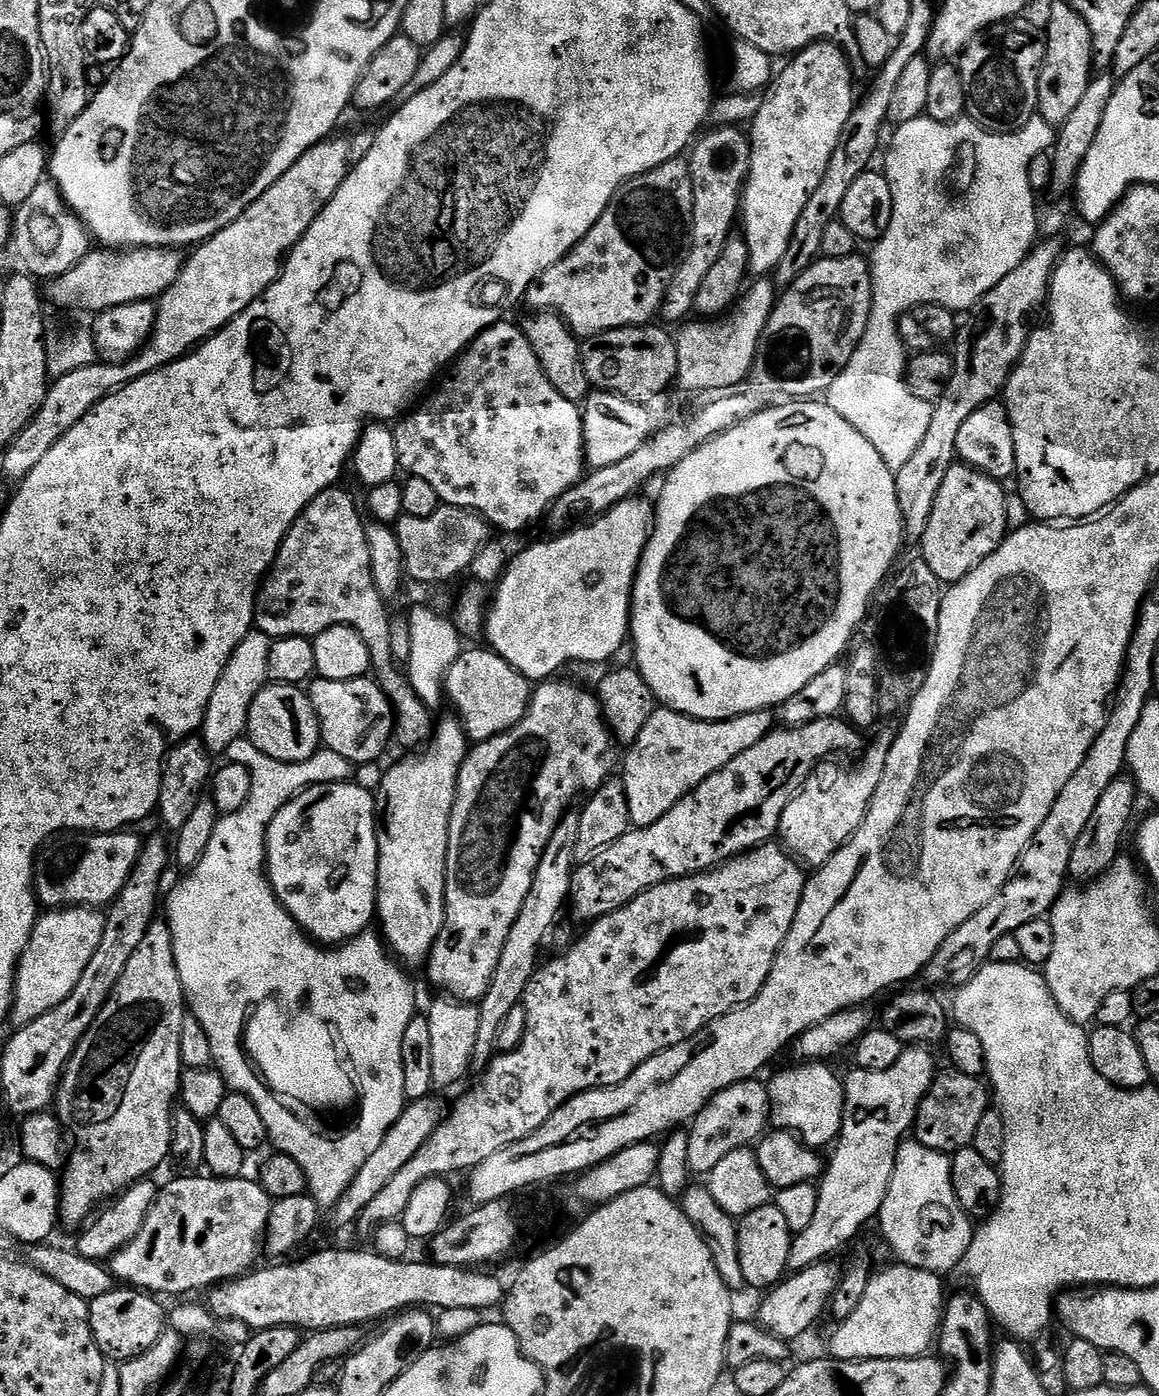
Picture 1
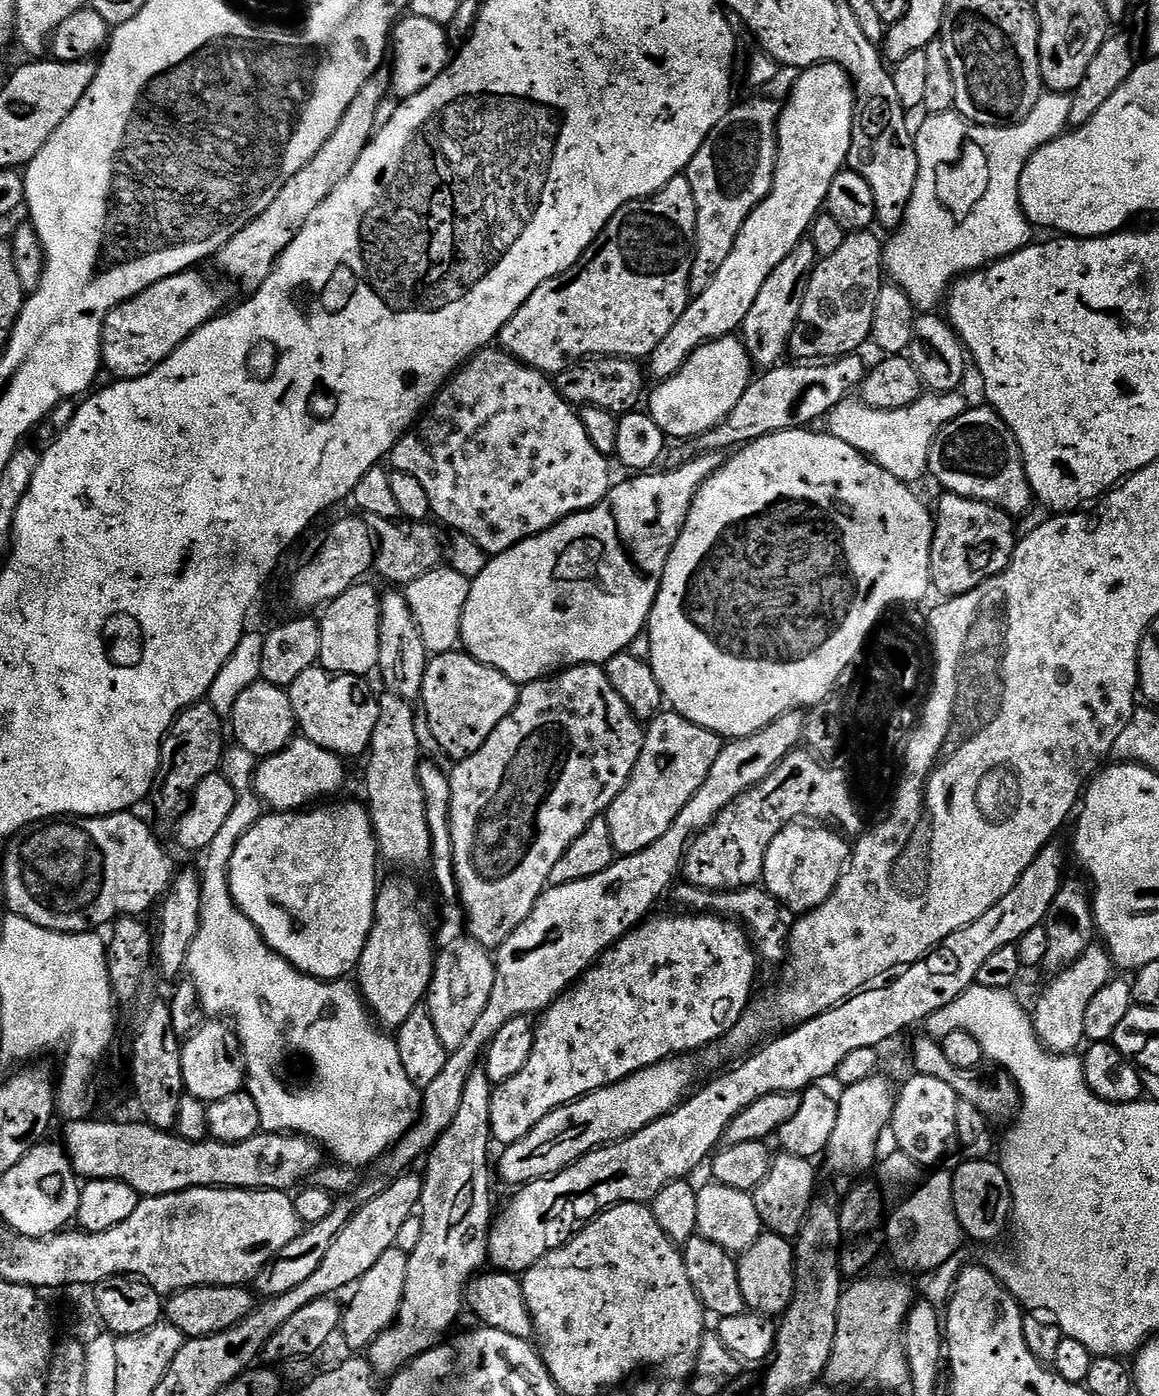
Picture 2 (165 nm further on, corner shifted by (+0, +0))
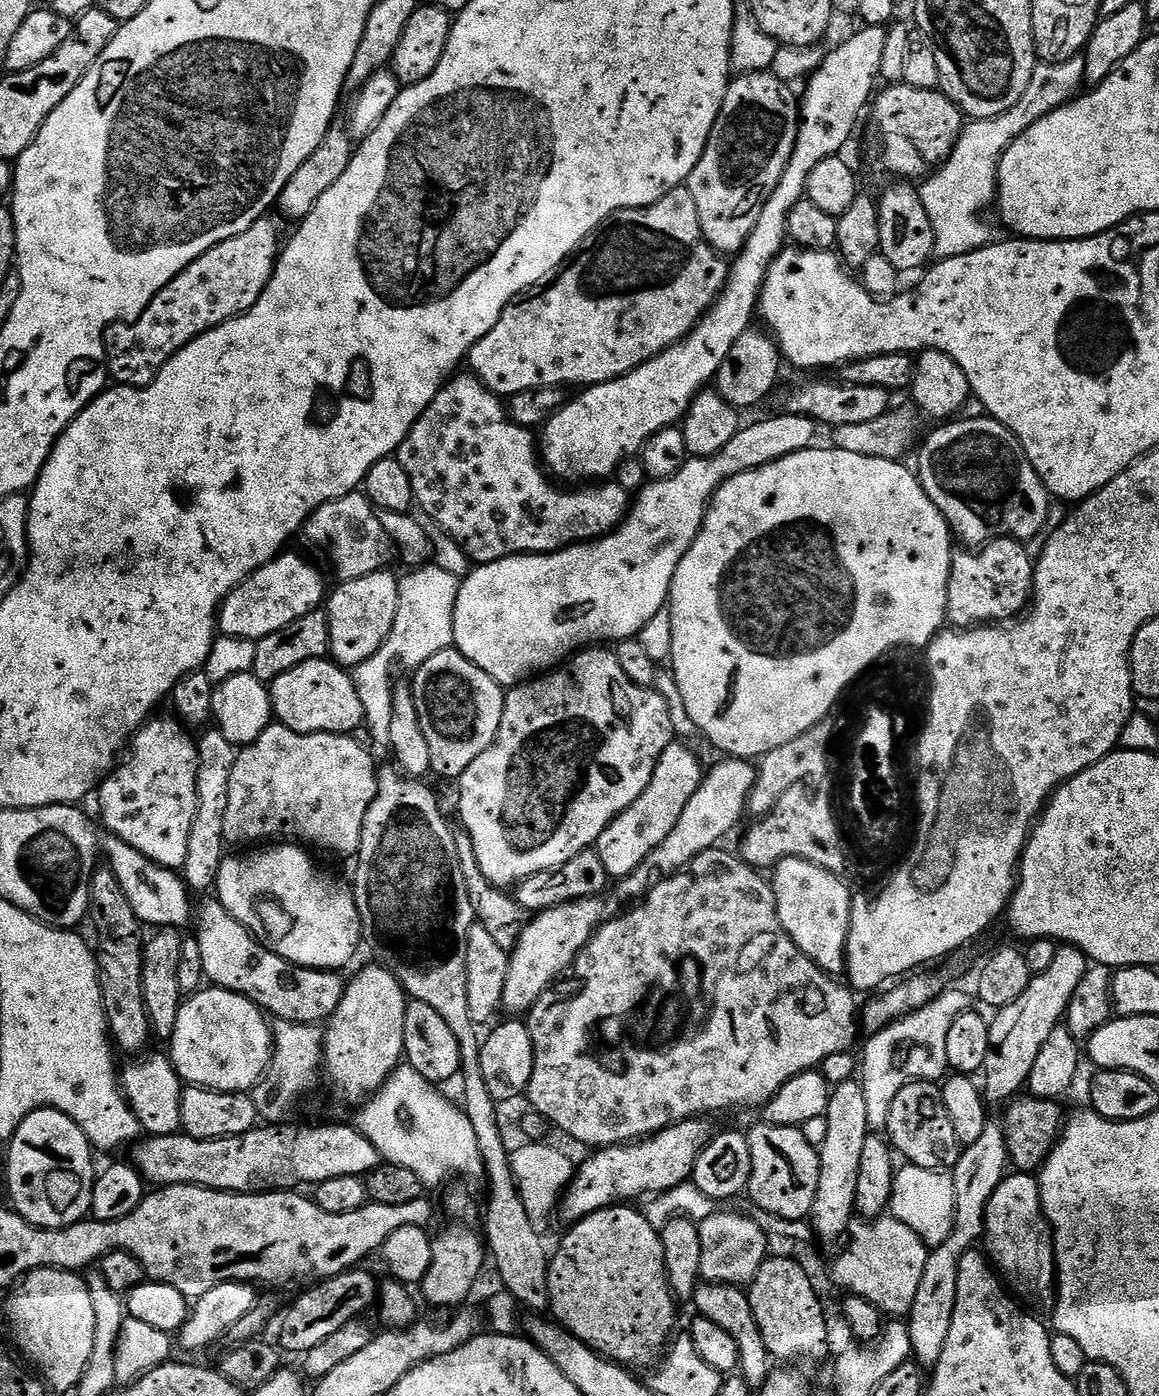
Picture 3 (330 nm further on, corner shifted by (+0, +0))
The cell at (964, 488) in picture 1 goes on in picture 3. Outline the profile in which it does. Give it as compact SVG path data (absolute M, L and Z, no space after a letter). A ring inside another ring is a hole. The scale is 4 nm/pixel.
M997 538L979 550L964 551L968 552L957 551L952 558L946 590L947 623L953 629L967 630L977 626L992 626L997 622L1015 621L1032 600L1034 560L1028 548L1019 540Z

